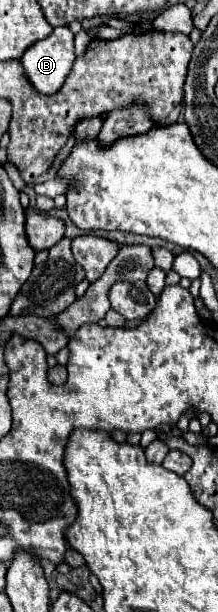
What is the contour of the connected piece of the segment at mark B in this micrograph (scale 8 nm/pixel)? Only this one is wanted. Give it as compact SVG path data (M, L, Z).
M55 27L49 37L31 45L21 57L27 81L41 95L53 95L61 89L73 61L73 33L69 27Z

